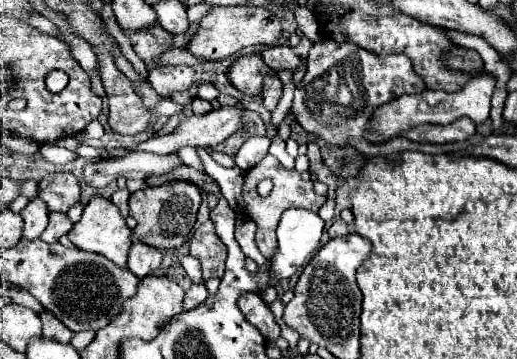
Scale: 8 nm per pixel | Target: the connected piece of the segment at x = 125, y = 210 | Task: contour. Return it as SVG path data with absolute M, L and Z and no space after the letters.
M117 189L117 191L113 193L111 201L119 207L119 211L121 211L123 217L129 215L129 205L127 205L127 201L129 201L129 191L127 191L127 189Z

